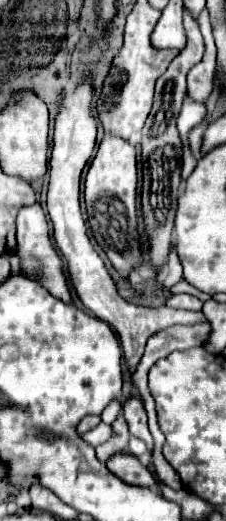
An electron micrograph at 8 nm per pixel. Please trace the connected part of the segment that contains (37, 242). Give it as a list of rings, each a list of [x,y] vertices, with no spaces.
[[[37,203],[33,207],[23,207],[19,211],[19,217],[17,217],[17,255],[21,259],[21,271],[25,275],[35,273],[35,277],[37,277],[35,281],[41,287],[45,287],[53,297],[61,299],[67,305],[73,303],[71,291],[67,285],[67,277],[63,271],[63,259],[49,241],[49,225],[47,225],[47,219],[45,219],[41,205],[37,205]]]

